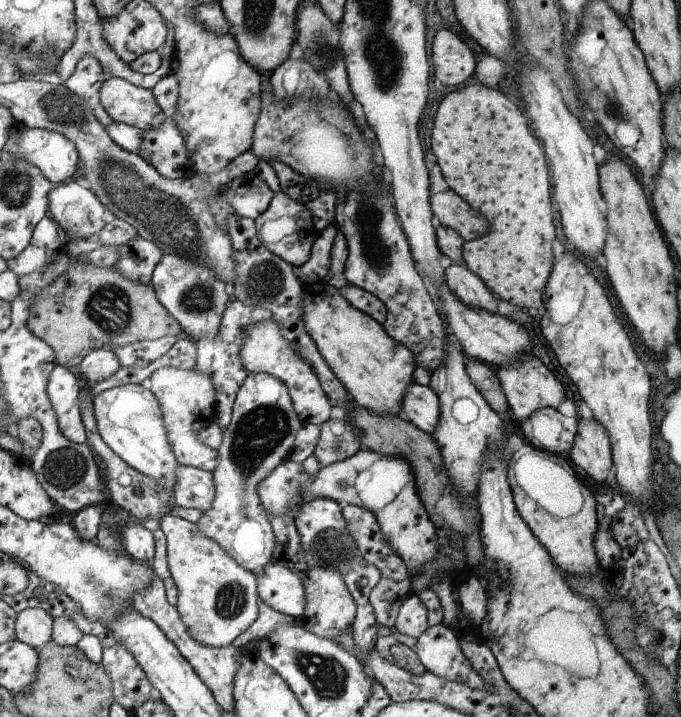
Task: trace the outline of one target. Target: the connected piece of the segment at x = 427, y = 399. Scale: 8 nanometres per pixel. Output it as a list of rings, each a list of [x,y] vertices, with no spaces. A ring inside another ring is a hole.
[[[413,380],[403,396],[400,416],[432,434],[439,421],[439,406],[439,398],[429,386]]]

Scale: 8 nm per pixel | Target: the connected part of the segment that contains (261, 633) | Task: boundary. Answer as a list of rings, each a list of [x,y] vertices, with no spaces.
[[[258,598],[259,616],[242,635],[236,638],[236,645],[240,648],[245,648],[247,644],[253,640],[254,637],[263,639],[271,630],[275,630],[277,626],[283,624],[294,623],[293,617],[276,612],[264,600]]]

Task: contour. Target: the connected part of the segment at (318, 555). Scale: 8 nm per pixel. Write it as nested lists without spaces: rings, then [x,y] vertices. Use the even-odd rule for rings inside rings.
[[[316,497],[310,501],[305,500],[296,512],[294,520],[301,540],[303,561],[307,564],[306,570],[314,567],[334,567],[343,570],[347,562],[359,554],[358,546],[348,530],[342,507],[336,501]]]

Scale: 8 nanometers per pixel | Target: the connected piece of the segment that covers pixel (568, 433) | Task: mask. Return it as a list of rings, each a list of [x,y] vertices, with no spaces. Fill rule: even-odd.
[[[555,408],[534,410],[522,422],[523,441],[538,449],[568,456],[577,431],[577,417],[562,415]]]

